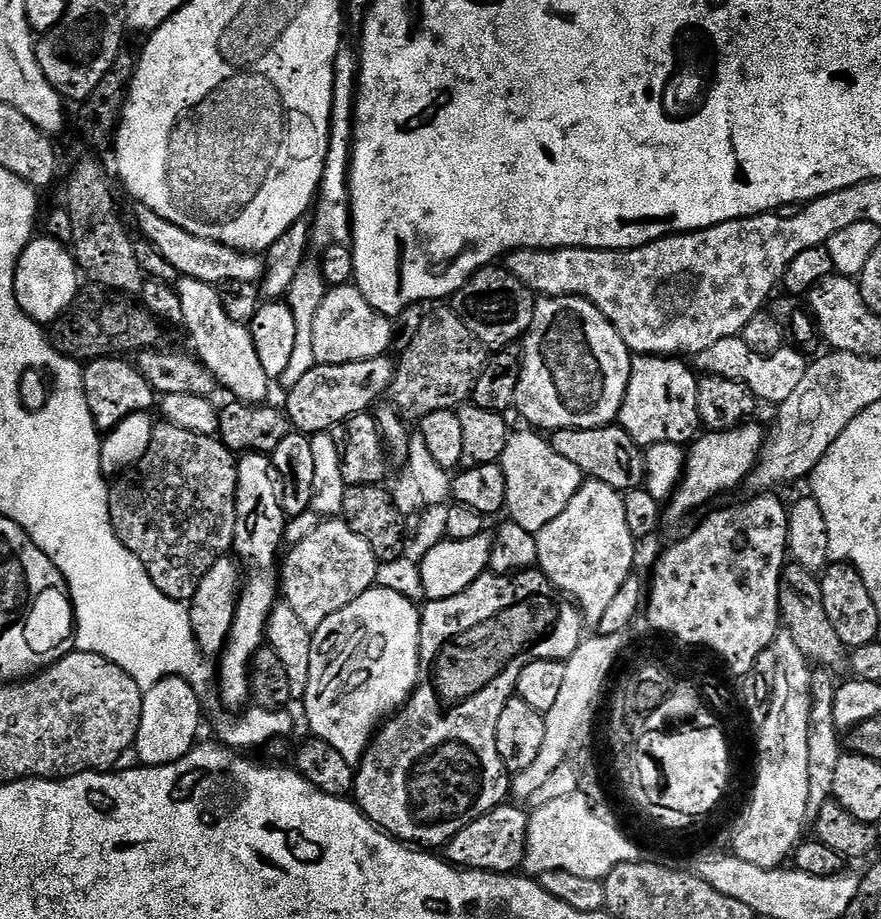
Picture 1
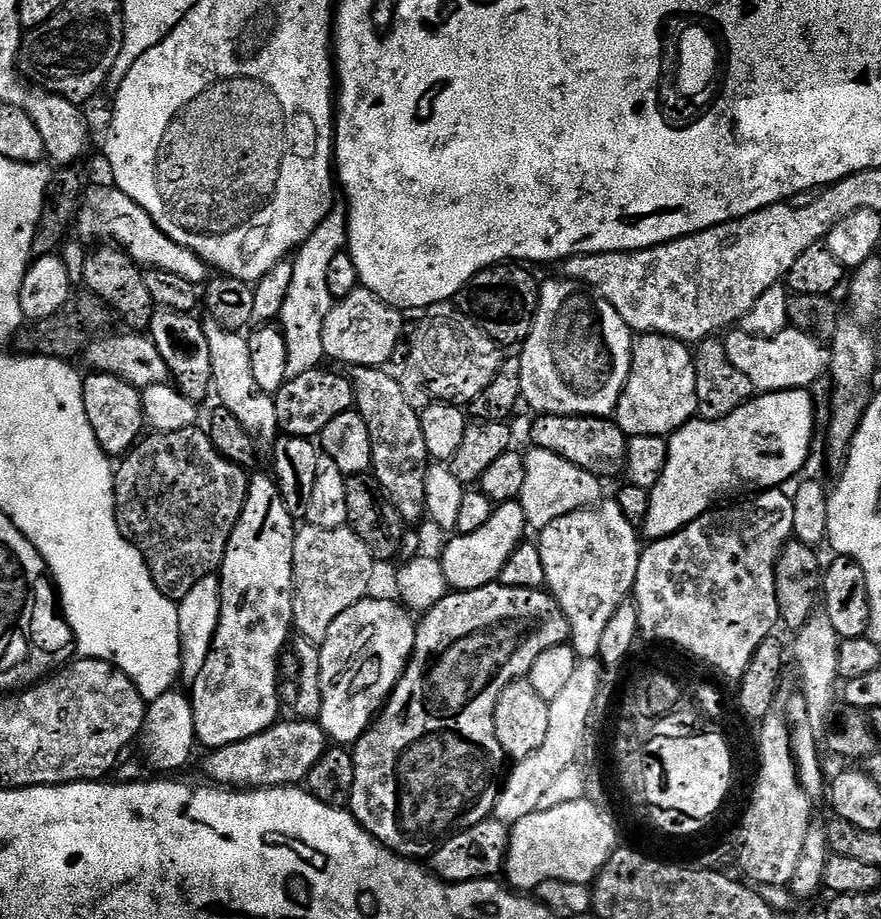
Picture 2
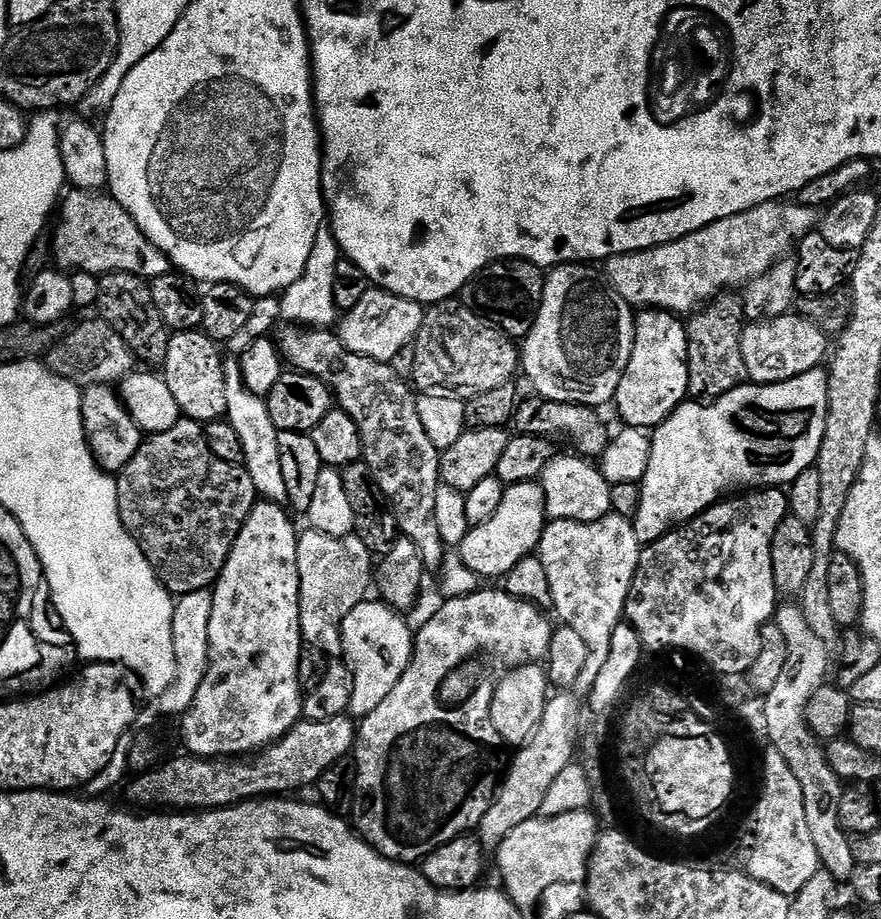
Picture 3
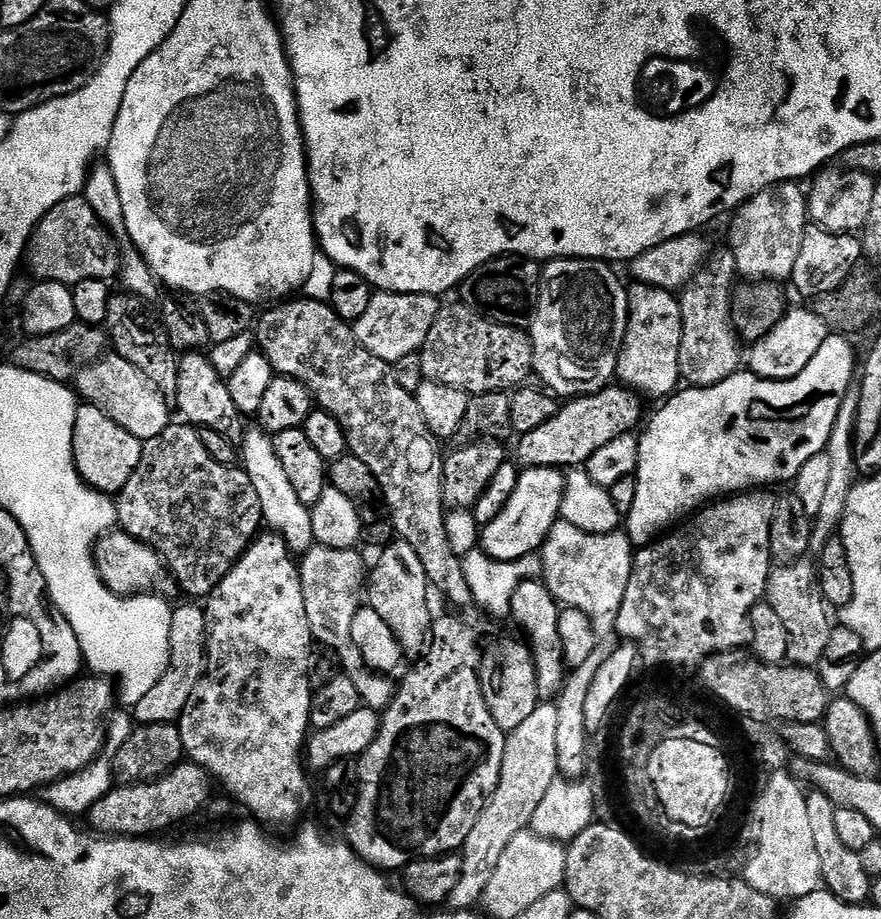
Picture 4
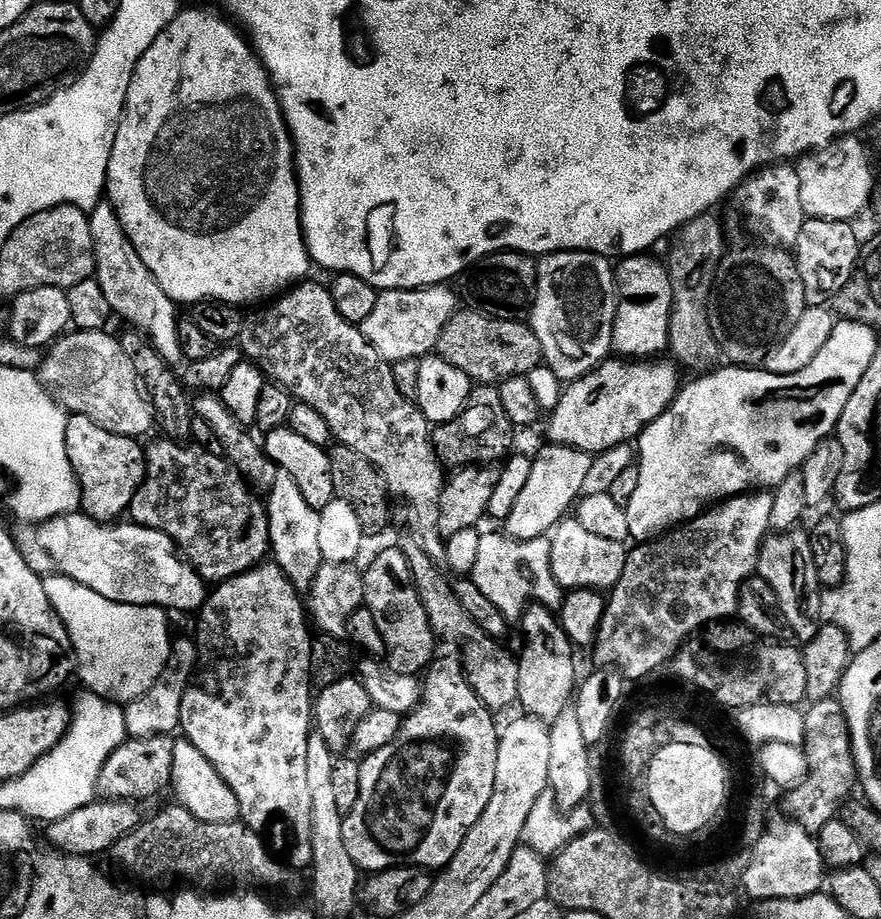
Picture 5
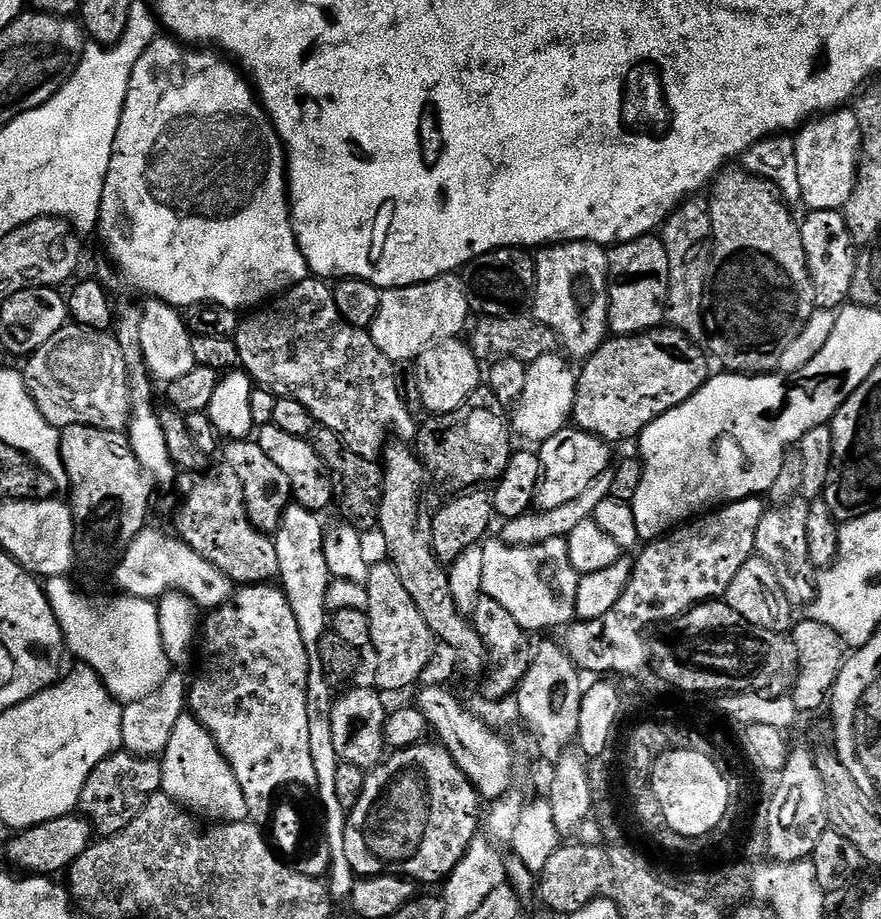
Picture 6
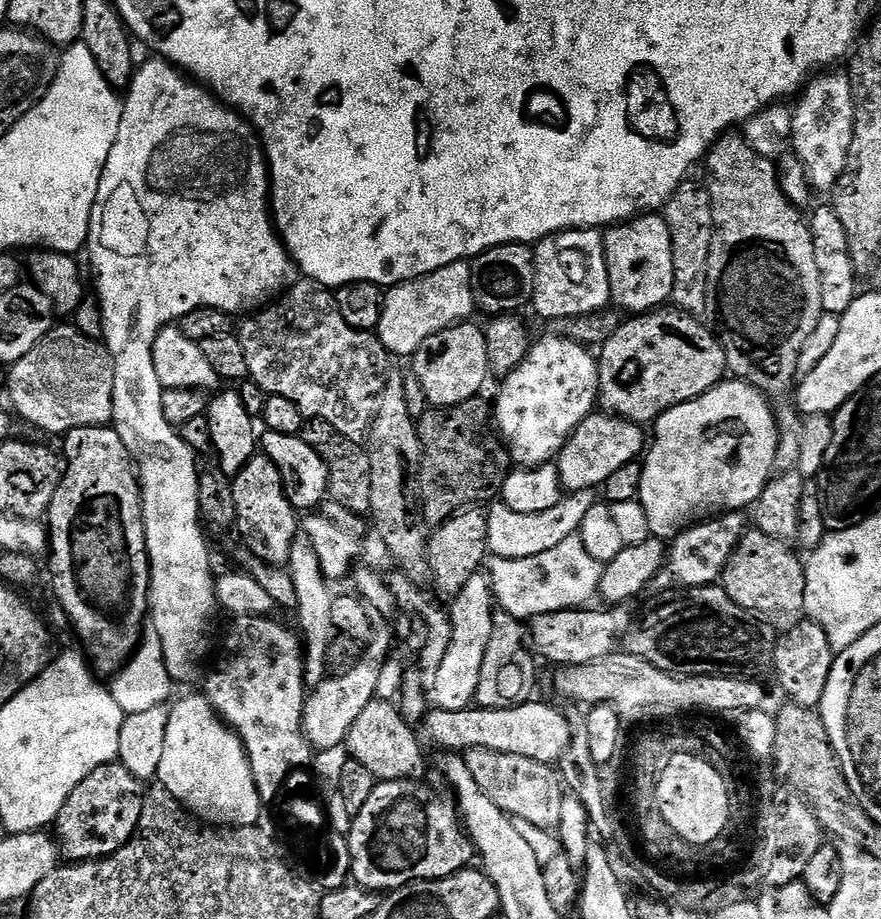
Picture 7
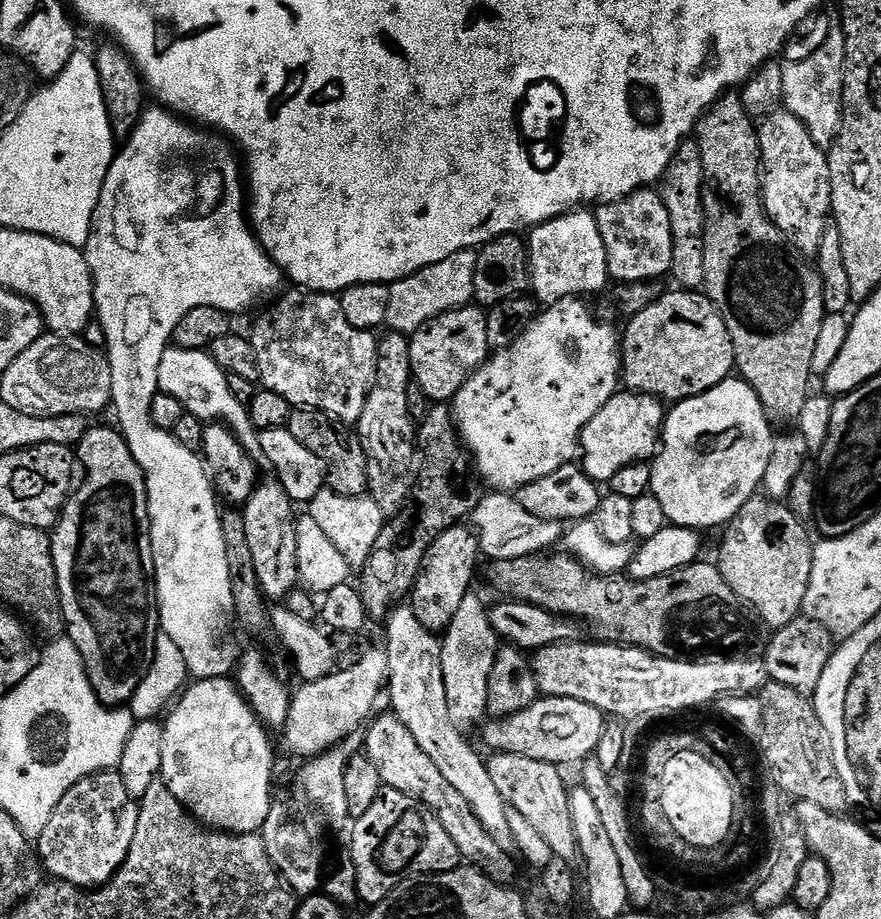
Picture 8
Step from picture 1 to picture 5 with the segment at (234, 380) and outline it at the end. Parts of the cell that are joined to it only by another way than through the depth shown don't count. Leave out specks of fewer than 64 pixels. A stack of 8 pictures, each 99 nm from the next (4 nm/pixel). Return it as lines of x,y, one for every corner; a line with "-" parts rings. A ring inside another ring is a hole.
277,475
274,486
267,493
266,507
268,510
268,525
270,526
271,559
286,574
286,578
304,594
309,591
318,574
318,570
326,561
322,558
320,548
320,513
302,498
302,490
298,490
298,482
294,478

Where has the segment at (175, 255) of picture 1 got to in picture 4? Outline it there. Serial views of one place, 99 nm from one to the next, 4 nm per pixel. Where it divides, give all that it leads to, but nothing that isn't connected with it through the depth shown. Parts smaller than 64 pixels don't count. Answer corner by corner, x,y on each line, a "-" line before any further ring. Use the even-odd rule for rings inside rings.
83,195
71,196
58,206
54,206
38,222
38,226
32,229
32,237
28,239
26,249
26,268
37,281
58,282
59,284
74,285
87,280
111,281
120,270
121,245
117,237
113,236
104,223
90,210
90,202
84,200

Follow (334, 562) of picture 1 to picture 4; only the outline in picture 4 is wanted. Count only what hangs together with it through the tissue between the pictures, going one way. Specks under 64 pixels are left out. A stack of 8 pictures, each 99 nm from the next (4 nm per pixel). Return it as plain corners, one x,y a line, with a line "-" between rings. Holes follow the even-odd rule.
313,546
311,550
303,553
299,561
300,581
302,582
302,594
306,598
306,618
310,622
312,639
317,645
329,648
336,655
336,660
341,664
343,675
348,676
358,686
361,705
365,708
383,710
392,703
392,697
396,695
398,688
391,684
387,675
374,672
369,669
367,662
358,654
358,646
352,641
351,619
344,618
337,624
332,624
336,616
332,612
344,611
349,617
358,614
362,607
362,597
366,592
366,569
364,557
356,548
346,550
331,550
319,546
-
332,559
341,560
348,564
345,568
320,568
328,564

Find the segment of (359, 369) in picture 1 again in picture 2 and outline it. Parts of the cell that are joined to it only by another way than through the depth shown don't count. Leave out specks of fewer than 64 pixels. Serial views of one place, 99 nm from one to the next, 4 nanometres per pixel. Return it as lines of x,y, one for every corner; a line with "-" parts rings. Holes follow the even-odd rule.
321,366
306,374
298,374
298,378
285,380
283,386
274,394
278,410
278,429
286,436
319,437
324,427
338,418
338,414
349,411
353,407
352,381
347,375
339,376
336,372
327,372

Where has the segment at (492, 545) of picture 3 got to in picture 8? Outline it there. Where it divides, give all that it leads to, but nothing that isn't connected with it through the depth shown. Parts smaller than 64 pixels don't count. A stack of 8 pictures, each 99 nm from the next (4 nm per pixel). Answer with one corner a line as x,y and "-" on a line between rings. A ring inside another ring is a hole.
627,390
617,391
580,432
578,452
581,457
584,455
582,467
586,475
597,482
610,482
614,474
622,470
622,466
655,457
665,415
665,405
655,396
643,396
640,392

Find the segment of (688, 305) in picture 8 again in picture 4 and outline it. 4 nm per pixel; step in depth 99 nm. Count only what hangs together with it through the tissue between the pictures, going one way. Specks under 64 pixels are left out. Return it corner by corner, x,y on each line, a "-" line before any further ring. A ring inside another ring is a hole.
609,386
601,392
590,392
583,396
569,399
568,404
559,409
550,422
545,422
543,426
538,426
538,430
530,430
519,437
520,445
516,448
515,463
521,469
526,468
559,468
561,470
576,470
587,465
595,452
602,450
606,442
614,442
614,438
627,436
633,431
632,427
640,420
641,397
630,388
623,386

